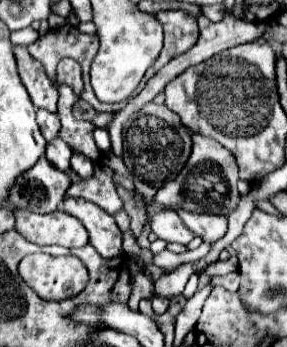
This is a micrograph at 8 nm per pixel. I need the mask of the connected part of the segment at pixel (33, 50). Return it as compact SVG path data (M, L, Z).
M63 25L57 29L49 29L47 35L39 37L35 43L31 43L29 53L45 67L45 73L51 80L55 80L56 77L55 62L59 62L65 57L79 61L79 65L83 67L83 79L85 79L85 91L81 97L87 103L91 103L97 111L115 113L119 109L117 105L107 105L107 103L97 101L97 97L89 85L89 65L97 53L97 37L95 35L85 35L73 25Z

